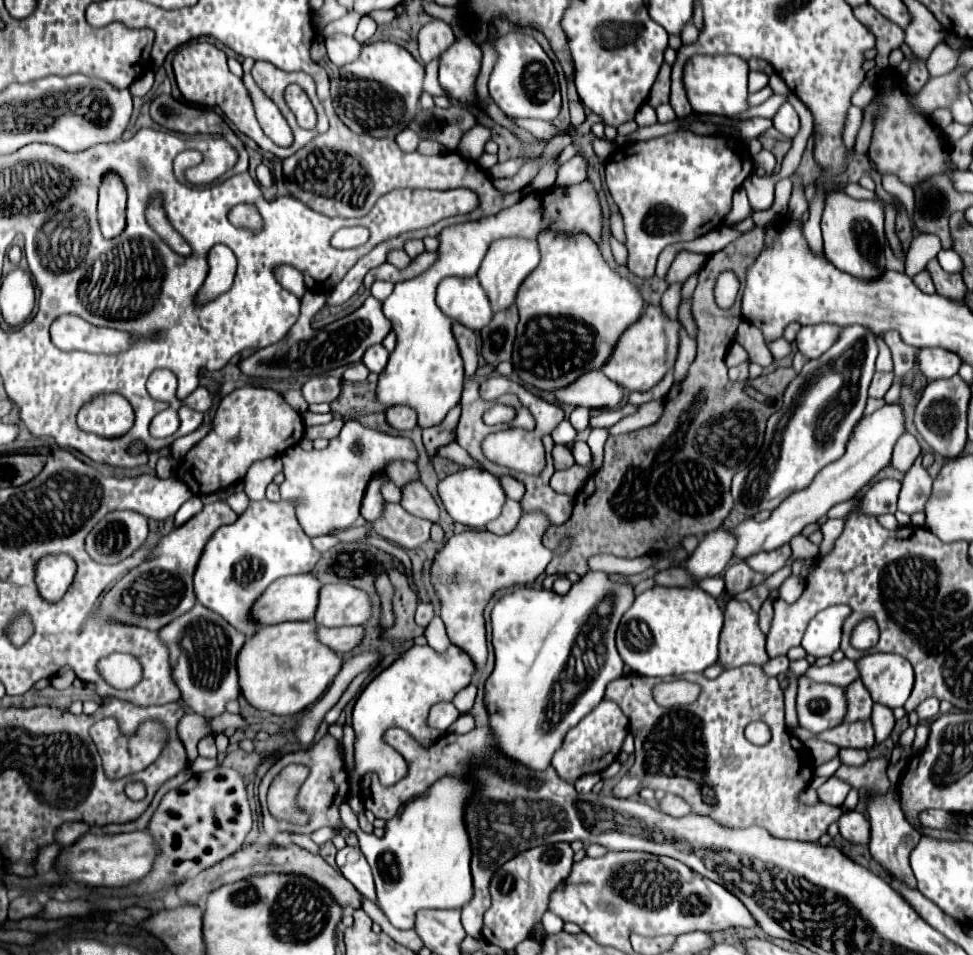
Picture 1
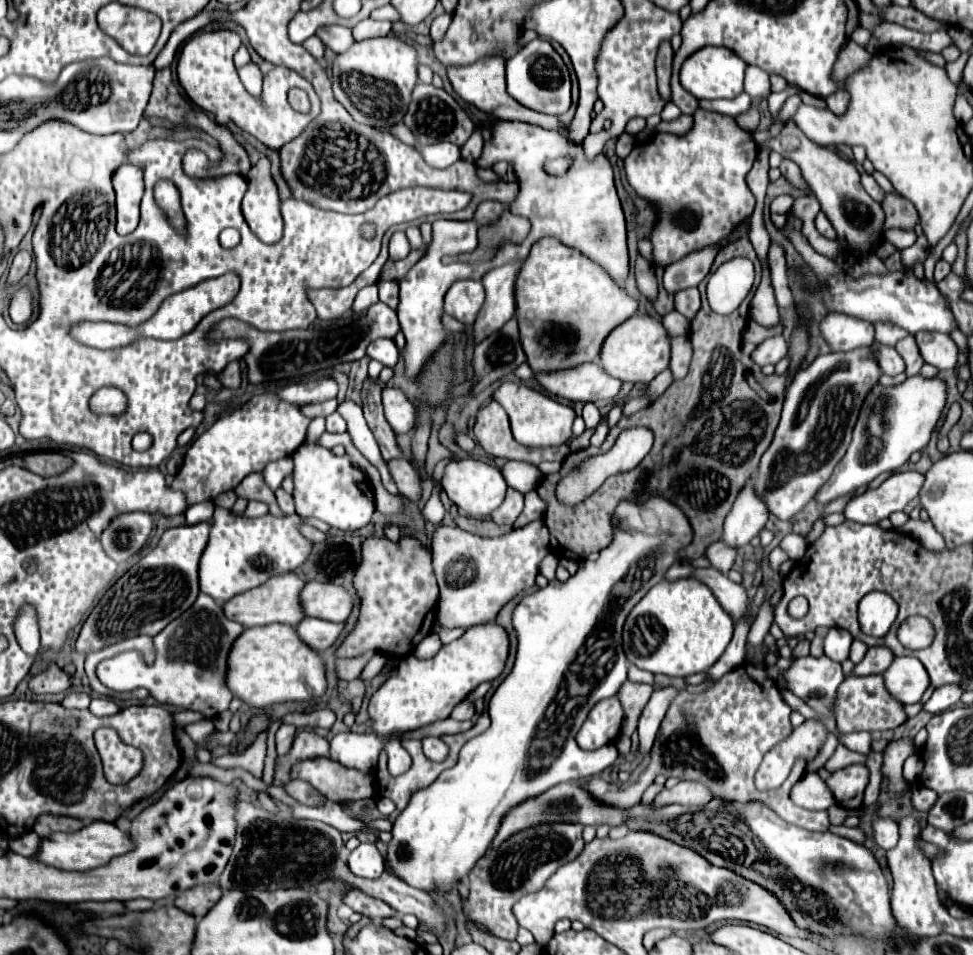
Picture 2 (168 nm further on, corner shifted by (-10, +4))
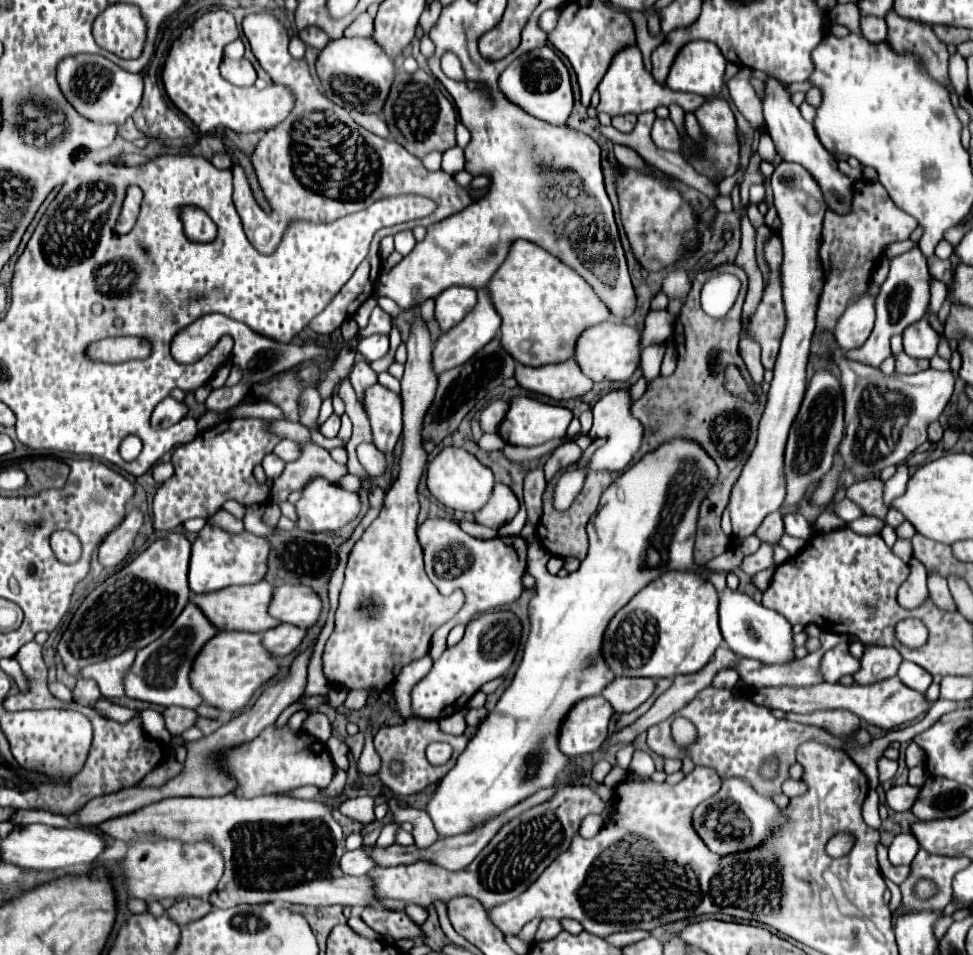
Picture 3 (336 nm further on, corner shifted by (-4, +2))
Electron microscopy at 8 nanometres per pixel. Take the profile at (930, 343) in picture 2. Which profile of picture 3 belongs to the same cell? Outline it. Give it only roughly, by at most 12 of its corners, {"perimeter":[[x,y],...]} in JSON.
{"perimeter":[[925,318],[903,332],[911,358],[937,356],[941,336]]}

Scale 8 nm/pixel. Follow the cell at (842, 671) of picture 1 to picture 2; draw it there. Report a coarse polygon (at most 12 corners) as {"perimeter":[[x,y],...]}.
{"perimeter":[[873,646],[855,666],[855,676],[883,674],[893,652]]}

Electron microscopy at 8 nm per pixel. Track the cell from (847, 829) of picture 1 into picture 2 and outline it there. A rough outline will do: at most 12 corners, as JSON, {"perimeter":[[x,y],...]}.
{"perimeter":[[889,818],[873,822],[875,842],[883,848],[895,848],[899,828]]}

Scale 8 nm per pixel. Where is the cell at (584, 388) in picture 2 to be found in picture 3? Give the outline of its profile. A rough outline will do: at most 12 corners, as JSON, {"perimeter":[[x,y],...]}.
{"perimeter":[[575,360],[559,366],[517,364],[521,388],[553,400],[593,390]]}

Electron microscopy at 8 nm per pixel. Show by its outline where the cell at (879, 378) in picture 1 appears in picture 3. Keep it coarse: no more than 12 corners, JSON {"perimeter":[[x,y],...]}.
{"perimeter":[[917,246],[893,258],[875,328],[847,358],[879,368],[889,338],[923,318],[927,260]]}

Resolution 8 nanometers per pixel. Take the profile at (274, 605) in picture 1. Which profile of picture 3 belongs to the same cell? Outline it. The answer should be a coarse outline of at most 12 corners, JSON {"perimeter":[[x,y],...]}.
{"perimeter":[[261,580],[191,596],[219,630],[265,632],[275,586]]}

